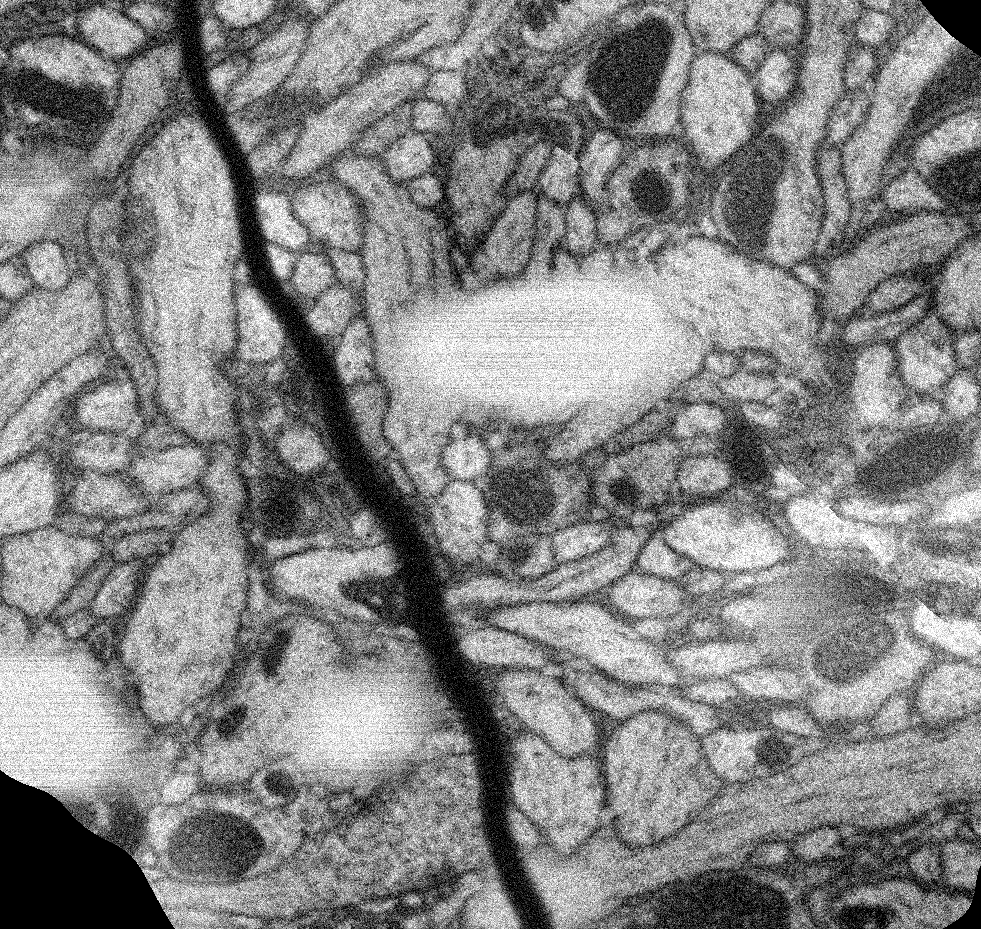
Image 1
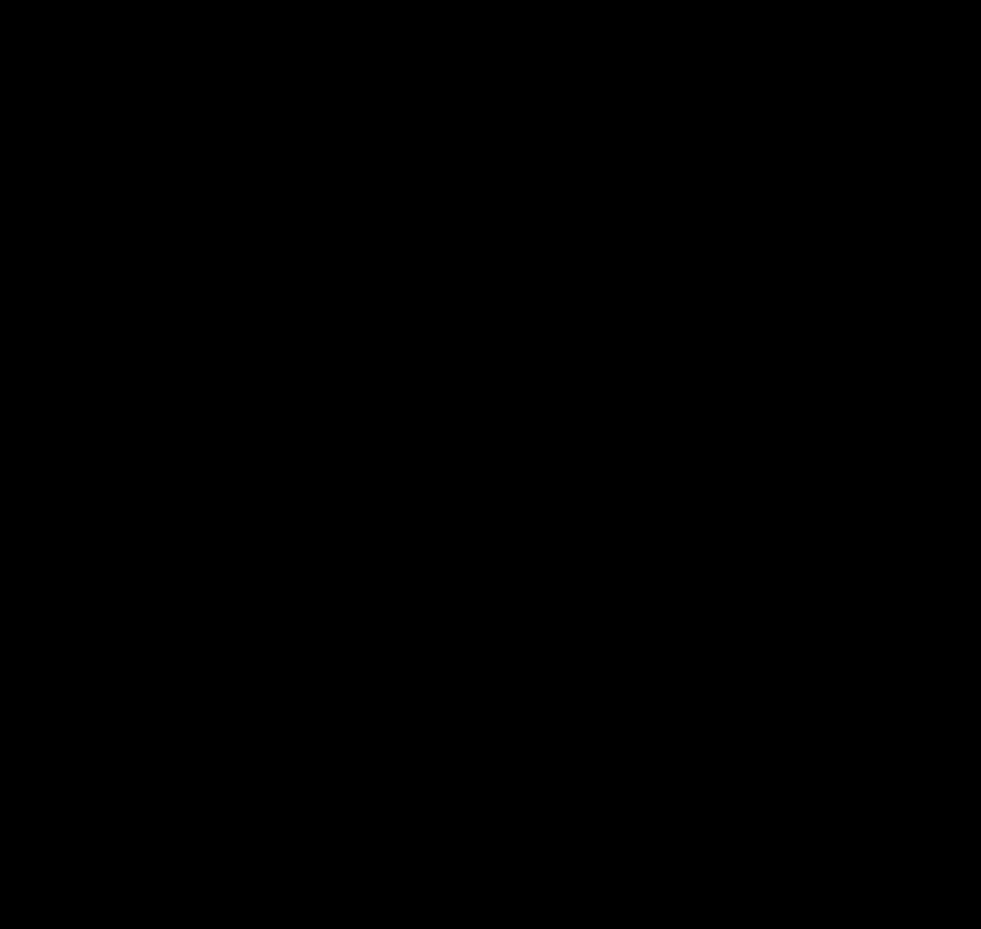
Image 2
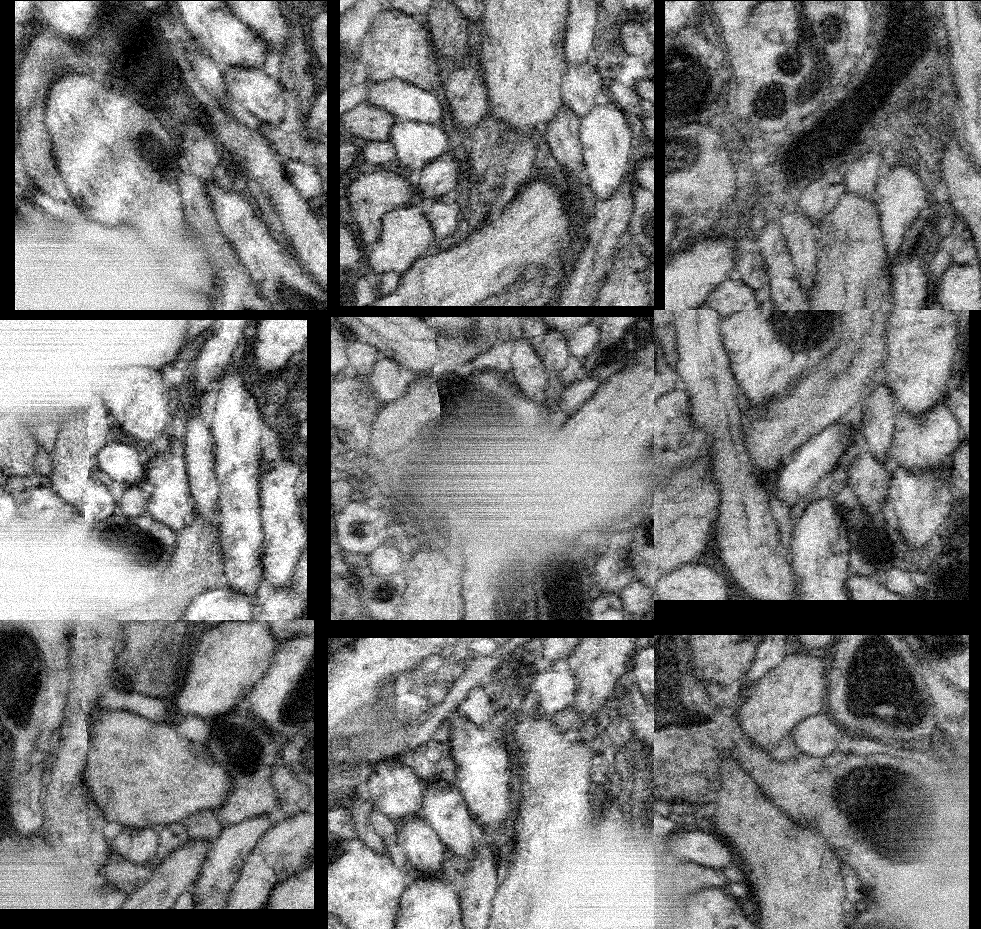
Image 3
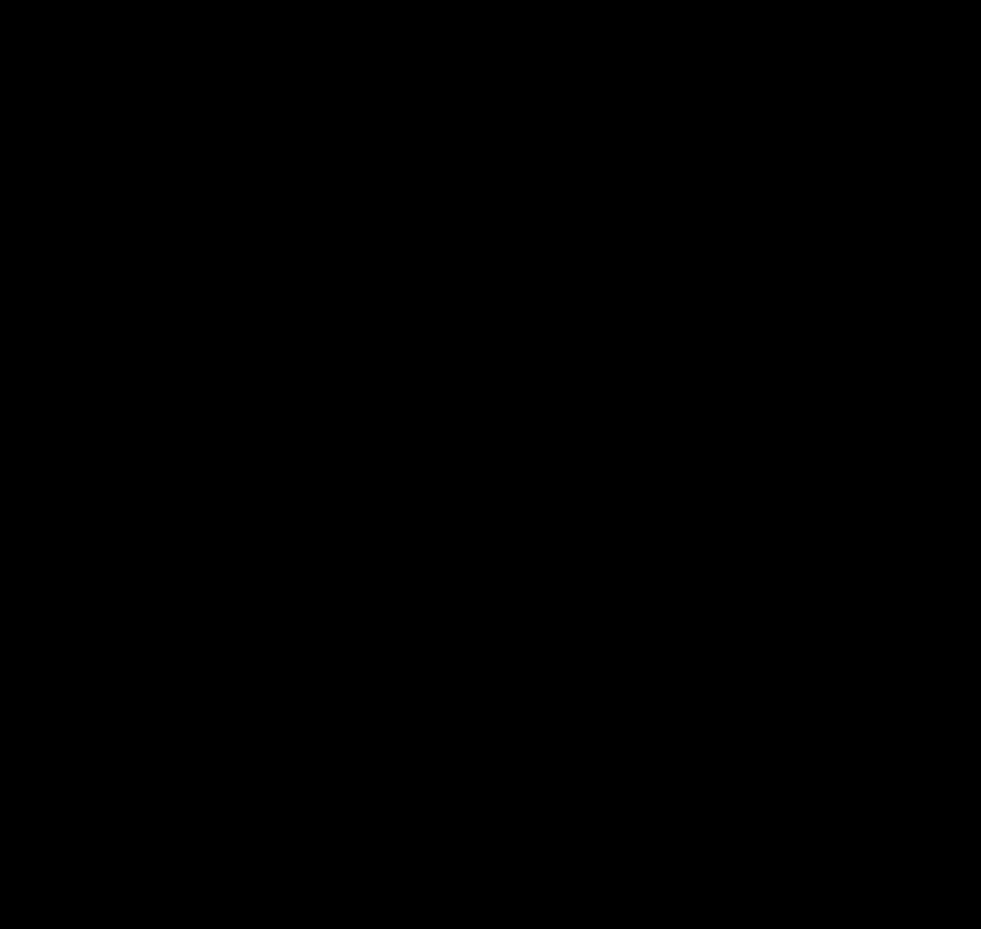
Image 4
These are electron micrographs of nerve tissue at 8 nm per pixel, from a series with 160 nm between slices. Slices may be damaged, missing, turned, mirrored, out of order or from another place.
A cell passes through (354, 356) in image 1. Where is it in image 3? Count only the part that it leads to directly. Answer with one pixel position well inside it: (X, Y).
(285, 537)

